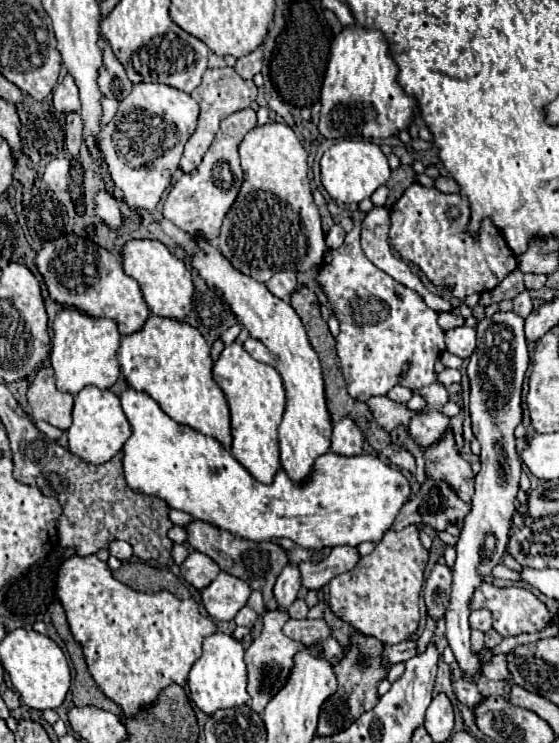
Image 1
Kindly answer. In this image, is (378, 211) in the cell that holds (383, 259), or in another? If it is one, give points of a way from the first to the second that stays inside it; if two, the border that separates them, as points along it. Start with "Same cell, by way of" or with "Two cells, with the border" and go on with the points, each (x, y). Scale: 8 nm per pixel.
Same cell, by way of (388, 258), (383, 249), (386, 226)

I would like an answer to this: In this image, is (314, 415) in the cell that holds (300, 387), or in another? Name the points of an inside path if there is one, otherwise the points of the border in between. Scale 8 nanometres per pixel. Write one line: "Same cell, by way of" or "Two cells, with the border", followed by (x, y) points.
Same cell, by way of (311, 409)

